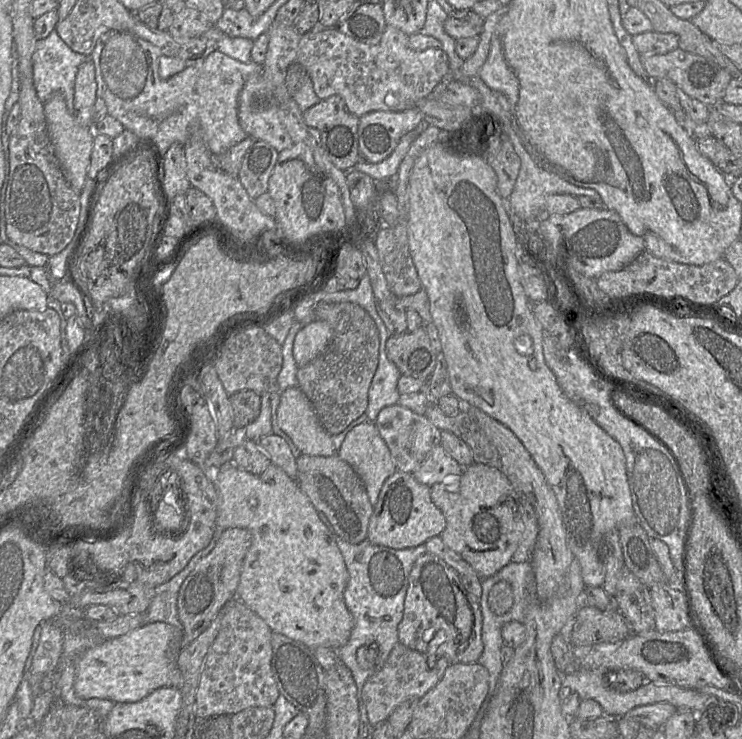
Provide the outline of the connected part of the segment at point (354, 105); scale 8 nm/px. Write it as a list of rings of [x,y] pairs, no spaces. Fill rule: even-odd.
[[[387,25],[378,44],[356,41],[337,28],[316,30],[315,27],[301,36],[296,62],[305,68],[313,82],[314,92],[321,100],[339,95],[348,111],[358,118],[373,111],[404,111],[414,107],[449,75],[449,60],[444,50],[440,48],[413,50],[409,47],[409,35],[391,25]]]

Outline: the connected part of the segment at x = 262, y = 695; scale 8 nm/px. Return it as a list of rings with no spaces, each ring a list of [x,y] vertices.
[[[237,597],[227,602],[221,628],[204,659],[195,697],[196,718],[233,715],[250,707],[270,707],[280,692],[271,670],[272,630]]]

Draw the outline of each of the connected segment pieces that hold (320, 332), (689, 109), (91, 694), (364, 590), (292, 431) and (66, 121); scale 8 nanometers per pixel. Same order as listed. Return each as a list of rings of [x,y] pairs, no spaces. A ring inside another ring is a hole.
[[[322,320],[302,327],[296,334],[293,342],[292,354],[299,367],[302,367],[320,355],[330,344],[333,338],[331,325]]]
[[[678,87],[677,95],[686,114],[684,128],[695,140],[712,136],[707,124],[710,107],[699,100],[691,98]]]
[[[156,621],[89,648],[76,662],[75,694],[83,699],[107,699],[116,704],[137,702],[160,687],[179,688],[181,672],[170,653],[175,631],[176,627]]]
[[[318,512],[322,523],[334,536],[334,540],[344,558],[349,573],[349,579],[344,590],[344,601],[353,617],[353,628],[345,645],[333,649],[340,661],[351,671],[360,696],[362,688],[369,677],[382,668],[393,647],[399,643],[398,625],[403,617],[404,600],[408,588],[408,578],[415,561],[426,552],[425,546],[413,548],[392,549],[374,545],[365,539],[357,545],[350,544],[340,538],[327,517]],[[360,647],[374,647],[378,653],[375,665],[362,668],[357,660],[357,650]]]
[[[298,386],[280,393],[277,421],[302,454],[322,457],[336,454],[332,436],[323,427],[312,403]]]
[[[54,94],[47,100],[44,103],[44,113],[51,143],[62,171],[70,186],[80,194],[88,178],[87,171],[95,137],[93,126],[84,127],[77,121],[75,115],[67,108],[63,94]]]

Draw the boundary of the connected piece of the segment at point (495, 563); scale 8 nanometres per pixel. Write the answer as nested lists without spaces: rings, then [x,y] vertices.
[[[477,463],[464,468],[460,476],[447,476],[442,483],[430,487],[431,501],[446,520],[440,539],[461,556],[480,579],[496,574],[511,562],[523,533],[519,497],[501,470]]]

